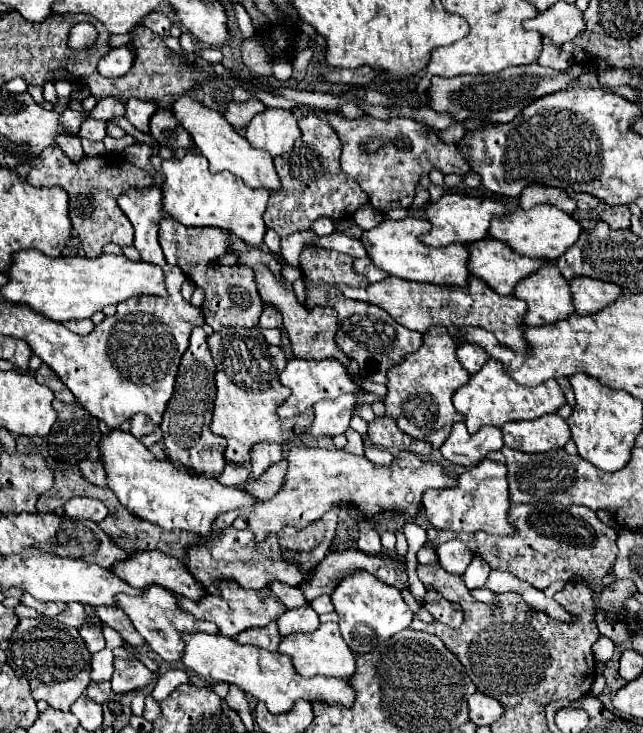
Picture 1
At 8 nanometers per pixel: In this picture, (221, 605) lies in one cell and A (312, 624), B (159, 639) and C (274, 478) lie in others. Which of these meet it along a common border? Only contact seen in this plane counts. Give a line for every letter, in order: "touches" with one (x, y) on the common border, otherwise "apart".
A: touches (281, 614)
B: touches (194, 616)
C: apart

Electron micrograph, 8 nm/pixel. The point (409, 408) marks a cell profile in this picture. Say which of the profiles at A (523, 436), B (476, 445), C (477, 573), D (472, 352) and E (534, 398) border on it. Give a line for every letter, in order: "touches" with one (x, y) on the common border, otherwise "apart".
A: apart
B: touches (449, 432)
C: apart
D: touches (459, 362)
E: touches (453, 403)

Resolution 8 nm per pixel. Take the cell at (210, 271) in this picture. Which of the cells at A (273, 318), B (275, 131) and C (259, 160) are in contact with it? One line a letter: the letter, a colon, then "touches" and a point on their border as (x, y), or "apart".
A: touches (260, 314)
B: apart
C: apart

